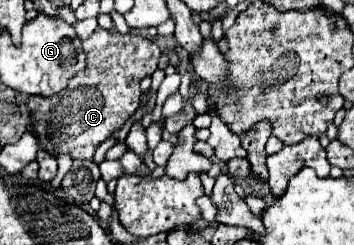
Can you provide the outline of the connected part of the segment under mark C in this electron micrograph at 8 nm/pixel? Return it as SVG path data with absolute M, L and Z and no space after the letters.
M97 27L95 33L83 41L87 65L79 71L55 97L29 97L27 109L31 113L31 127L39 141L39 149L53 157L67 153L71 159L93 159L95 149L137 111L141 101L139 81L153 75L161 51L143 35L111 35Z

